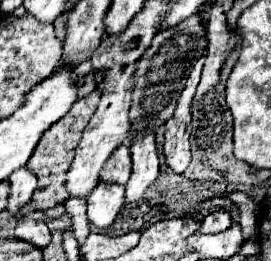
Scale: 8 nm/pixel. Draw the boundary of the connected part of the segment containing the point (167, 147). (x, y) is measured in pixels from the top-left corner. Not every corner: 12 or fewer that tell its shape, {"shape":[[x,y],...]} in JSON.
{"shape":[[202,53],[166,123],[164,155],[170,169],[184,173],[191,162],[190,99],[196,93]]}

